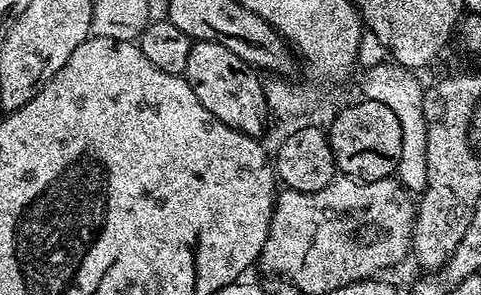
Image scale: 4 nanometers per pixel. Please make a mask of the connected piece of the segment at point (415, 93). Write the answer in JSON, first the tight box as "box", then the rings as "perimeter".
{"box":[361,61,429,195],"perimeter":[[[392,61],[372,66],[362,79],[361,96],[368,100],[378,101],[393,110],[402,130],[402,154],[396,177],[405,190],[414,195],[423,194],[428,187],[429,170],[426,167],[426,123],[422,113],[424,85],[410,73],[405,73]]]}

